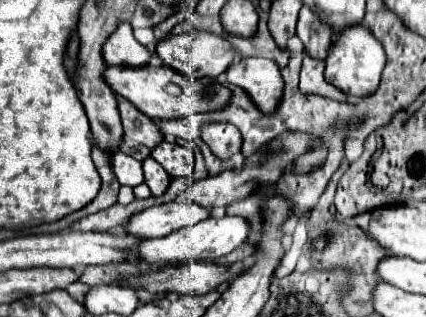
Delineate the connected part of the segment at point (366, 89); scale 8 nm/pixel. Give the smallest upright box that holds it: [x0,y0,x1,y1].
[325,25,387,97]

